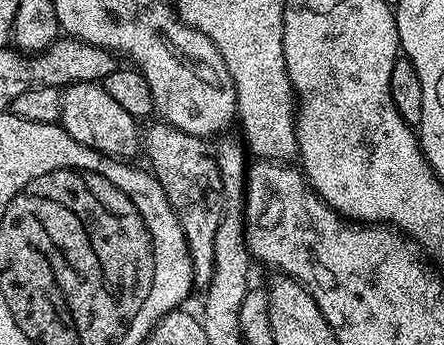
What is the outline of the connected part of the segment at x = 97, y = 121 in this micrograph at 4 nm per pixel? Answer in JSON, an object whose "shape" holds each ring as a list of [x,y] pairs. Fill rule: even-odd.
{"shape":[[[72,83],[61,91],[61,113],[59,123],[63,130],[81,145],[102,155],[110,155],[113,159],[134,160],[135,154],[141,151],[140,124],[99,83]]]}

